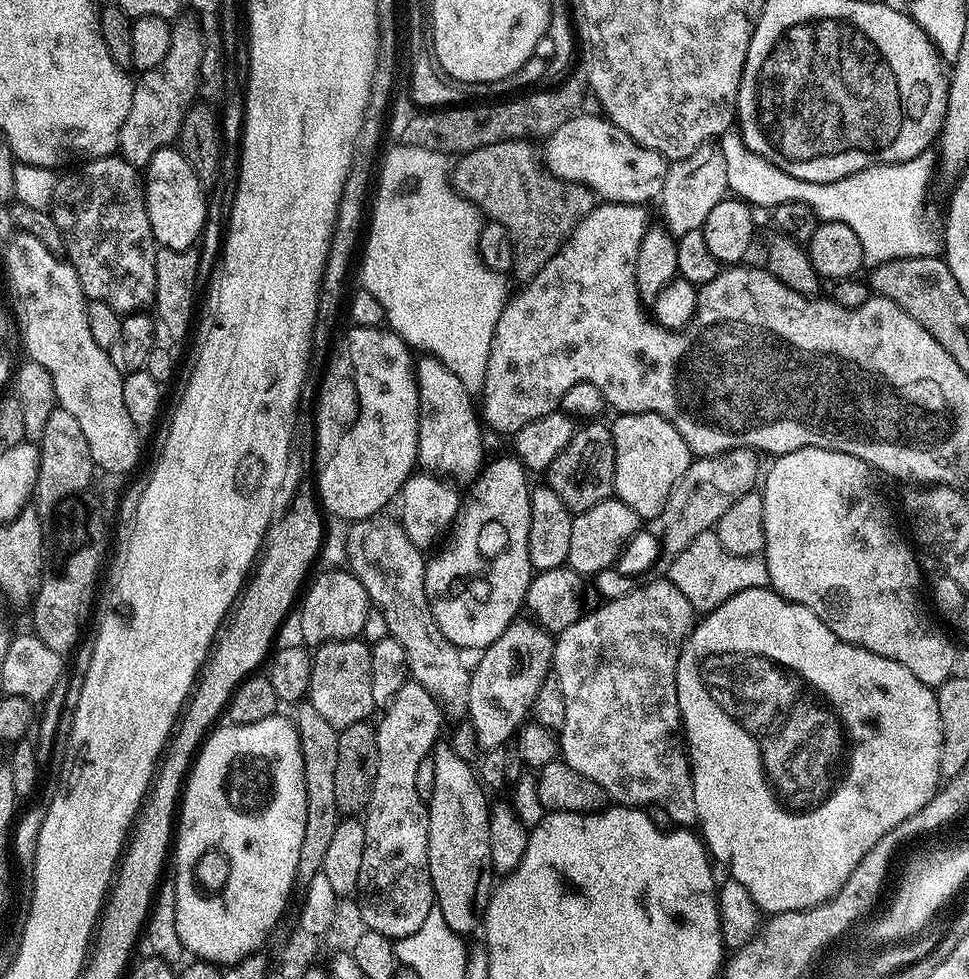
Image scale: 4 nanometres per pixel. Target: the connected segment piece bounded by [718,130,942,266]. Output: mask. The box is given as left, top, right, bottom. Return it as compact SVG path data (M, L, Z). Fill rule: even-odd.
M729 130L719 137L718 149L726 162L726 182L733 197L765 210L776 208L779 204L803 204L821 221L842 222L858 234L869 265L884 264L887 260L898 258L941 255L941 225L932 224L924 209L928 200L928 183L936 168L932 154L915 156L901 164L875 164L846 178L838 178L838 182L823 184L802 182L802 178L794 178L794 174L778 170L778 166L749 149L739 131Z

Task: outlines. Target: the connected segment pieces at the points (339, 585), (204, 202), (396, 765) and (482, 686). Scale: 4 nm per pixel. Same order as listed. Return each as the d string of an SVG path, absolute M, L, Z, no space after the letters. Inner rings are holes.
M332 568L329 572L317 571L311 577L299 601L301 636L299 639L305 645L319 646L335 640L355 640L363 633L370 611L368 595L362 582L358 582L358 578L354 578L352 572L340 568Z
M169 146L159 148L150 158L147 168L143 169L144 205L150 218L150 230L154 230L154 238L160 248L170 250L186 250L193 247L201 239L204 231L205 220L208 212L208 200L206 199L205 185L198 178L198 174L190 166L190 162L184 157L179 147Z
M411 678L381 716L380 724L375 725L378 774L374 774L370 802L362 816L365 849L356 892L360 896L363 927L395 942L414 934L434 905L428 861L428 805L418 794L414 778L418 775L418 762L429 759L441 739L440 727L446 716L430 690Z
M523 619L513 620L512 625L492 643L489 648L483 649L479 653L480 661L476 668L471 669L470 690L468 691L468 714L467 723L471 724L476 732L476 742L484 750L500 750L504 743L511 741L516 733L520 731L522 725L529 719L534 698L542 686L542 682L552 668L552 650L554 640L549 633L545 632L538 624L527 622L523 624Z

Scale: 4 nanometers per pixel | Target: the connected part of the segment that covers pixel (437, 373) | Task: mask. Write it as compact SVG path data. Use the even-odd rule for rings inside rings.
M421 355L414 364L418 386L418 464L432 474L453 472L465 482L480 475L485 463L486 445L478 408L472 405L473 393L462 386L462 381L450 366L438 358Z

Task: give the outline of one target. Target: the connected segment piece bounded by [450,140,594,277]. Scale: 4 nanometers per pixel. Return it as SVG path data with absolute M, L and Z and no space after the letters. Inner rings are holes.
M507 140L506 142L494 142L490 146L482 146L478 150L474 150L473 152L465 152L463 155L457 159L455 163L451 165L450 168L450 184L452 188L455 189L457 196L468 200L469 203L473 205L475 208L479 208L481 213L488 220L493 220L494 222L498 222L502 226L506 226L506 234L510 234L510 242L512 243L512 249L514 250L514 258L512 259L512 270L511 275L513 277L520 276L524 272L524 259L532 260L535 256L540 256L539 259L541 261L549 260L551 256L554 255L555 252L560 251L562 247L562 241L571 236L573 230L576 228L576 225L580 223L581 220L584 219L585 216L588 215L589 212L592 211L594 204L593 201L588 201L587 196L590 196L589 189L579 185L574 184L570 180L560 180L559 177L553 174L551 169L546 166L545 161L542 159L541 149L535 148L535 143L532 140ZM544 236L544 240L548 245L543 248L540 245L540 239Z

